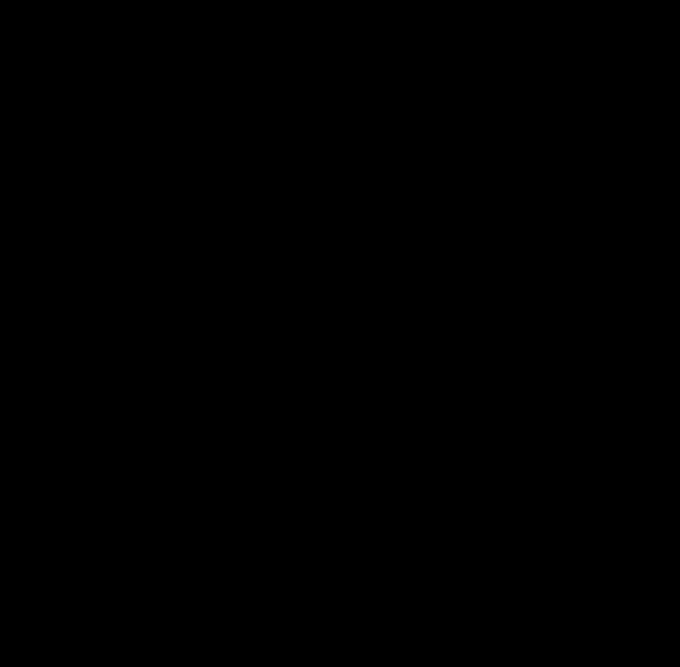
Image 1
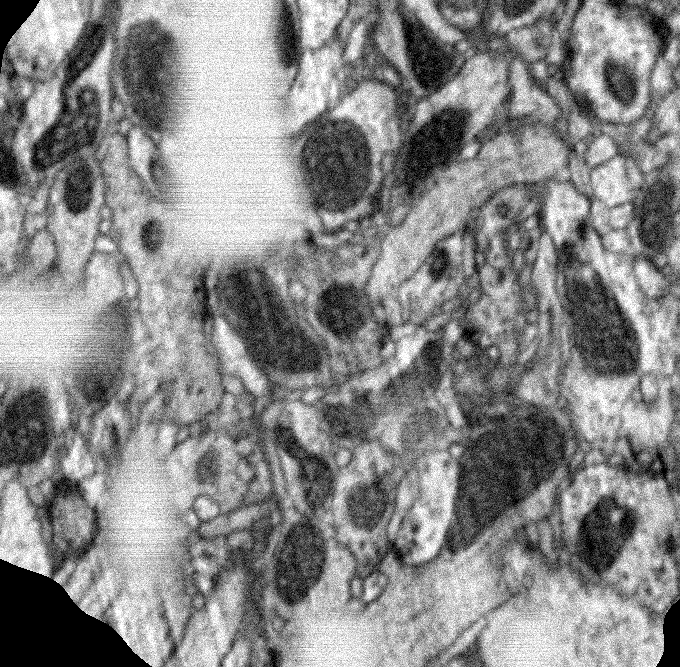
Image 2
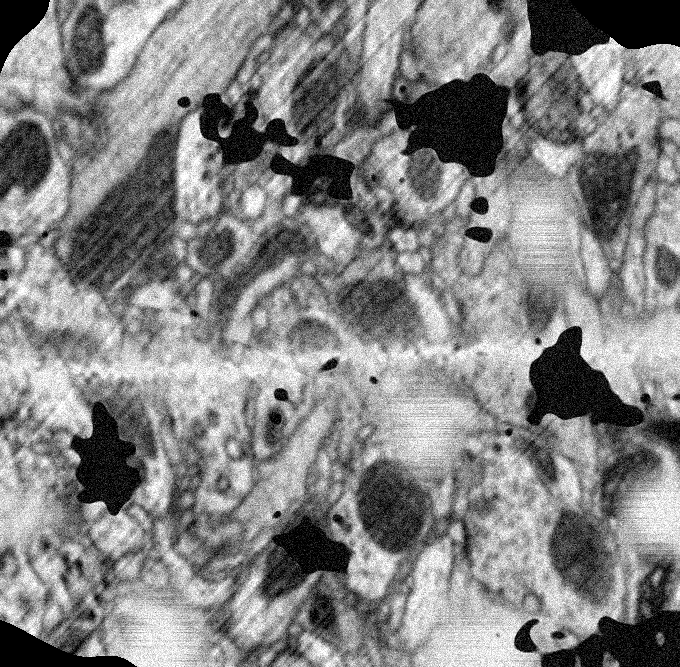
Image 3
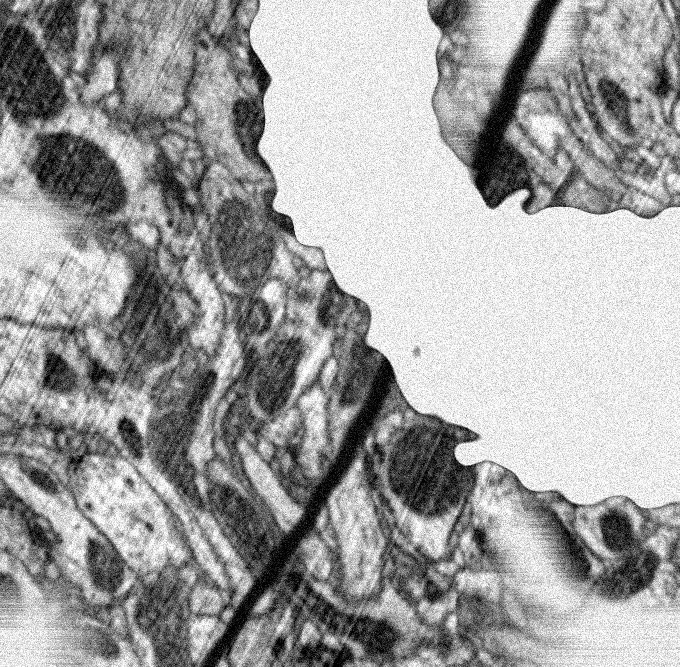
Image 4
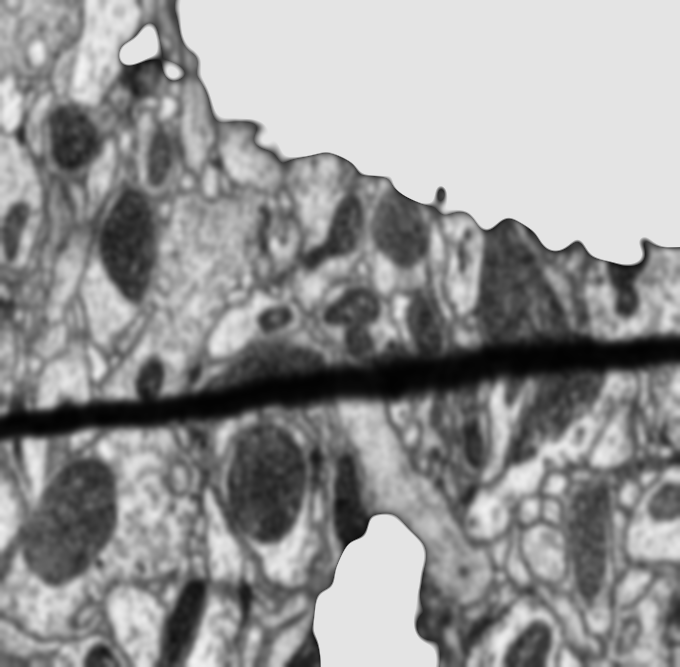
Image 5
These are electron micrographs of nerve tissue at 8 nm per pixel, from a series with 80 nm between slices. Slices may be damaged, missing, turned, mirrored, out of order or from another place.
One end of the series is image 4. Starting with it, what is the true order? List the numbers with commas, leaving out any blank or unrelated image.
4, 5, 2, 3

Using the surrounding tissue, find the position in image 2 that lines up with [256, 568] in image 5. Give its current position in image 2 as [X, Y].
[339, 96]

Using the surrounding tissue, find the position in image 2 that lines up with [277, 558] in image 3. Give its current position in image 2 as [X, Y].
[462, 132]

